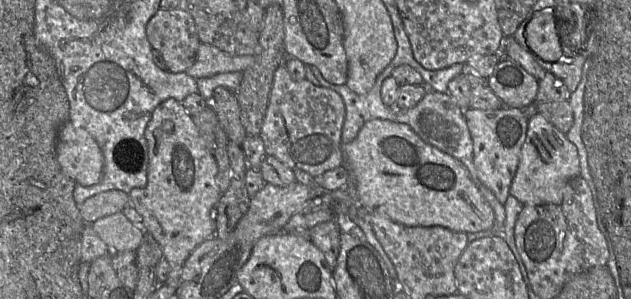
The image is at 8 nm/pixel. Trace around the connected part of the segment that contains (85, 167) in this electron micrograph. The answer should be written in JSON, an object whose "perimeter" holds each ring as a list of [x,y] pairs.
{"perimeter":[[[71,121],[58,133],[56,157],[63,172],[80,186],[91,186],[103,177],[105,158],[96,140]]]}

